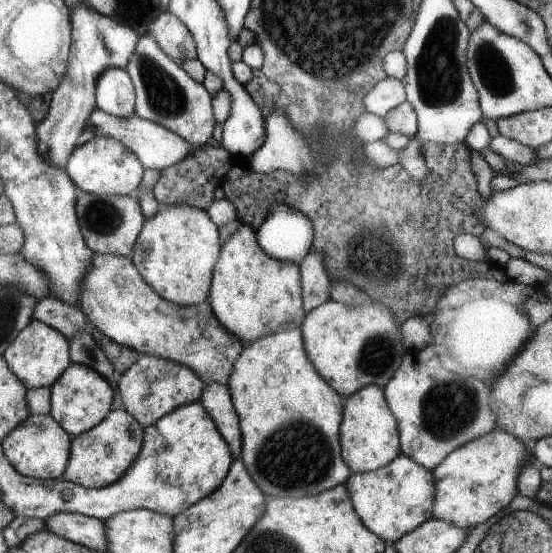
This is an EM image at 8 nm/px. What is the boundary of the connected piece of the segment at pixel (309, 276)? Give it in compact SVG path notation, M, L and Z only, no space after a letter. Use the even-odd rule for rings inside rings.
M310 251L298 266L301 277L303 309L308 312L325 301L329 301L325 253L323 251Z

